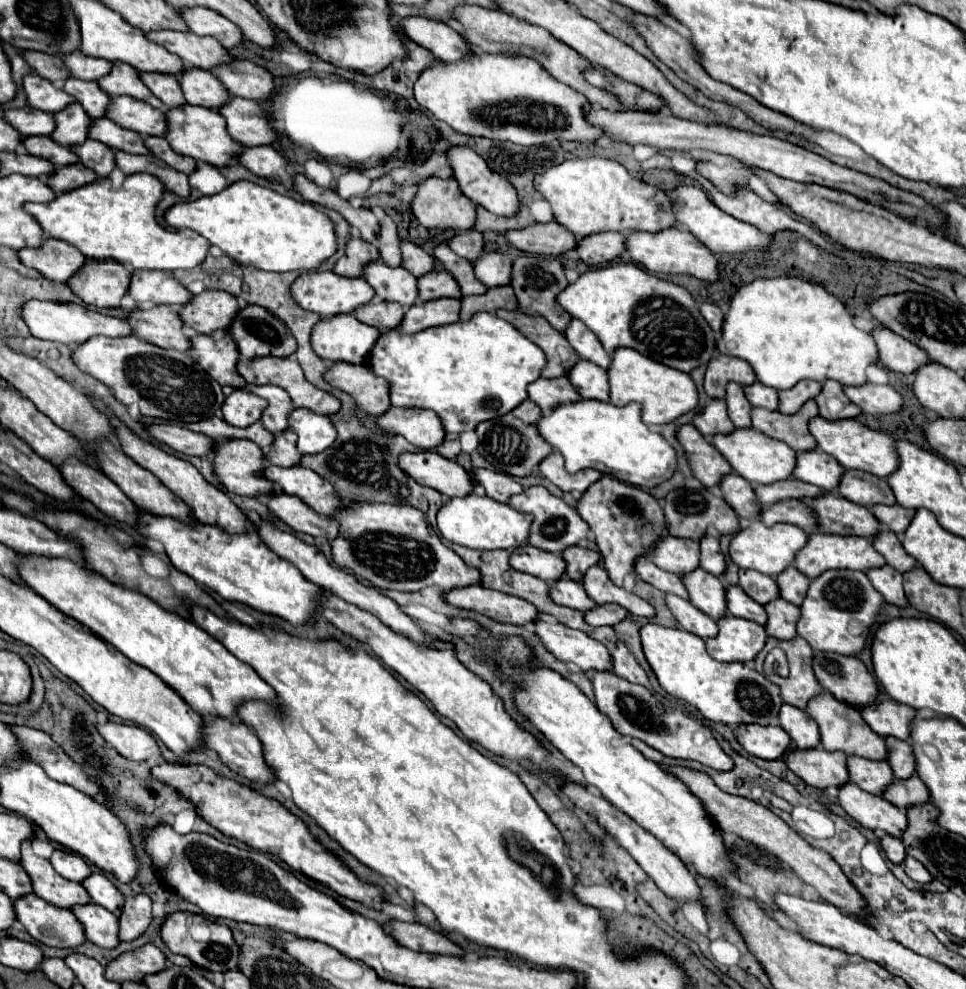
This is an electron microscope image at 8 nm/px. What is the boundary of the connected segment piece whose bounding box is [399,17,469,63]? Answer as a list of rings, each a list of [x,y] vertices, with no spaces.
[[[405,17],[399,29],[411,41],[431,51],[439,61],[459,61],[469,51],[467,41],[463,41],[457,31],[427,17]]]

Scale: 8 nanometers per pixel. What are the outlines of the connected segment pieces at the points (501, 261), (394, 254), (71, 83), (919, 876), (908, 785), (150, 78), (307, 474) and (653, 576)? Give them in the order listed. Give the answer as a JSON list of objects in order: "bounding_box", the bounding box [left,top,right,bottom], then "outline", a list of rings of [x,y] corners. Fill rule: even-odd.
[{"bounding_box":[475,253,513,287],"outline":[[[483,253],[479,257],[479,261],[475,263],[475,275],[487,287],[509,285],[509,281],[511,281],[511,265],[513,265],[513,259],[507,257],[507,255]]]},{"bounding_box":[377,217,401,267],"outline":[[[385,217],[385,223],[381,227],[383,231],[379,233],[379,239],[377,239],[377,245],[379,245],[379,253],[381,253],[381,259],[385,265],[391,265],[391,267],[401,267],[401,253],[399,253],[399,235],[397,235],[397,225],[393,223],[391,217]]]},{"bounding_box":[63,79,109,119],"outline":[[[67,79],[63,85],[63,91],[73,95],[83,109],[87,111],[87,115],[91,119],[99,119],[105,117],[107,113],[107,105],[109,105],[109,95],[97,85],[97,81],[83,81],[83,79]]]},{"bounding_box":[903,857,933,883],"outline":[[[907,857],[903,861],[903,867],[905,867],[905,873],[909,875],[909,879],[913,879],[917,883],[929,883],[929,881],[933,881],[931,873],[919,861],[915,861],[913,857]]]},{"bounding_box":[883,775,929,809],"outline":[[[913,775],[911,779],[899,779],[895,781],[883,795],[889,803],[895,803],[901,809],[907,809],[907,805],[923,805],[923,801],[929,799],[929,789],[923,785],[923,781]]]},{"bounding_box":[141,73,185,109],"outline":[[[141,73],[141,79],[145,85],[153,91],[155,97],[159,97],[169,109],[185,105],[185,97],[181,91],[181,85],[175,75],[161,75],[161,73]]]},{"bounding_box":[265,465,347,515],"outline":[[[269,465],[265,469],[265,477],[273,481],[281,491],[287,495],[295,495],[301,501],[305,501],[309,507],[313,507],[319,515],[335,515],[335,509],[339,505],[347,505],[339,493],[335,493],[335,487],[323,477],[319,477],[315,471],[305,469],[305,467],[275,467]]]},{"bounding_box":[635,557,689,599],"outline":[[[641,557],[641,559],[635,563],[635,573],[637,573],[645,583],[657,587],[657,589],[663,591],[663,593],[675,593],[675,595],[679,595],[679,597],[683,597],[683,599],[689,599],[683,581],[681,581],[677,575],[659,569],[659,567],[657,567],[655,563],[651,563],[647,557]]]}]

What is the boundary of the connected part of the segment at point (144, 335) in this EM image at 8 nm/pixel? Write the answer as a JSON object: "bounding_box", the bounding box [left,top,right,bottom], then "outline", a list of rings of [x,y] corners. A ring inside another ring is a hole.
{"bounding_box":[129,305,191,351],"outline":[[[159,305],[153,309],[135,309],[129,317],[129,323],[135,331],[135,337],[149,341],[163,349],[189,351],[191,339],[185,335],[185,323],[179,317],[179,311],[171,305]]]}

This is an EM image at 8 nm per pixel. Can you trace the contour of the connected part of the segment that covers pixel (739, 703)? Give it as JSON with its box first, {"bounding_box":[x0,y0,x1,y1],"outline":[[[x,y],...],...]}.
{"bounding_box":[641,623,783,725],"outline":[[[647,623],[641,627],[641,641],[645,657],[651,669],[655,671],[661,687],[669,695],[679,697],[697,707],[705,719],[725,725],[777,723],[777,715],[783,705],[783,699],[779,697],[779,687],[767,681],[755,669],[751,669],[751,665],[715,661],[707,653],[705,641],[699,641],[697,635],[687,633],[683,629],[669,629],[655,623]]]}

